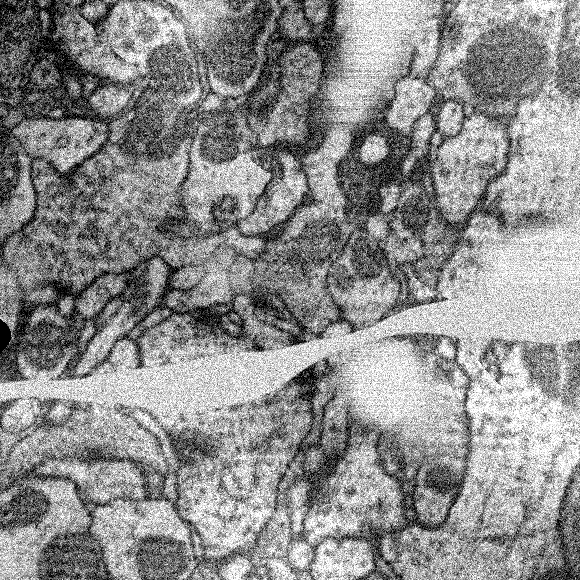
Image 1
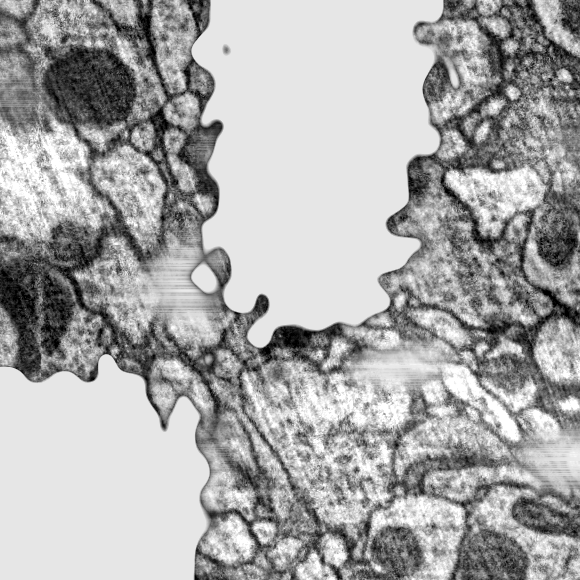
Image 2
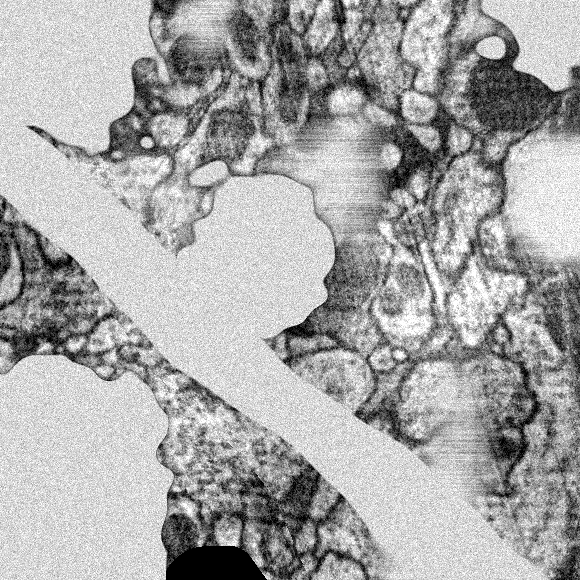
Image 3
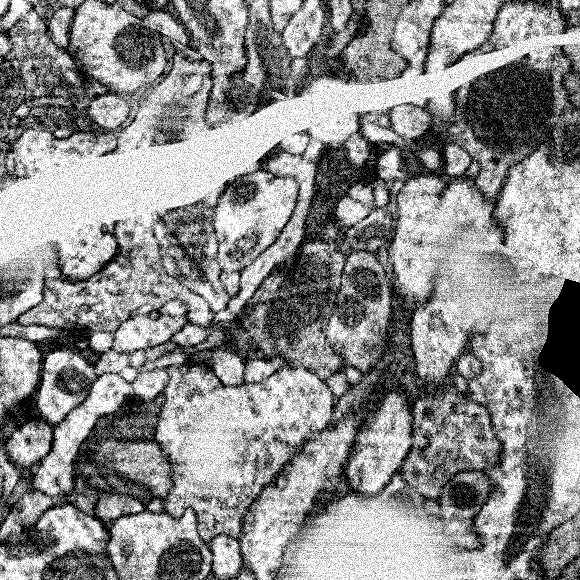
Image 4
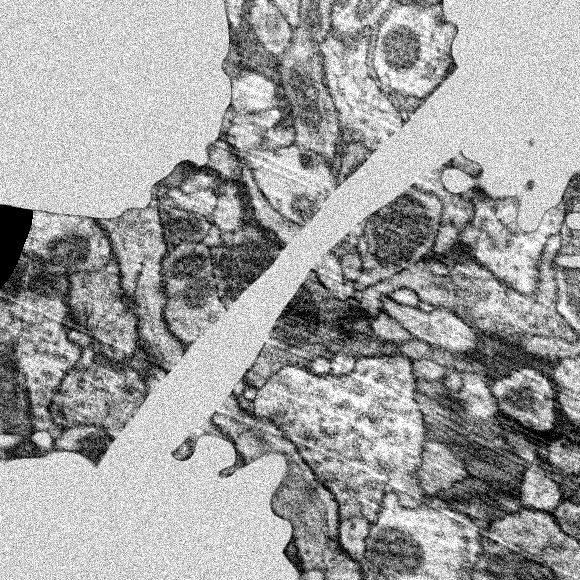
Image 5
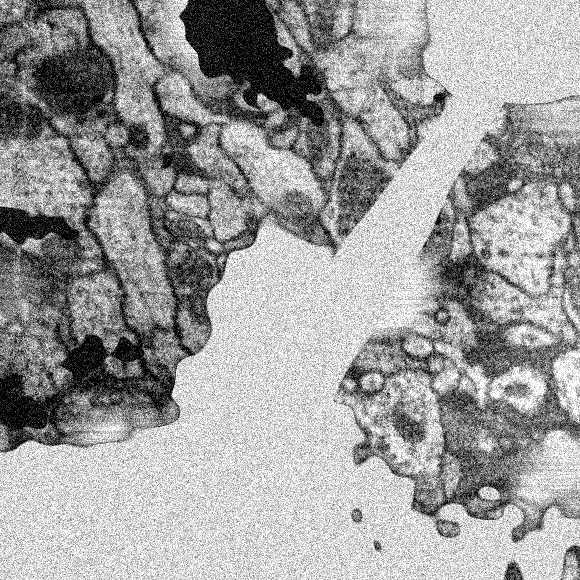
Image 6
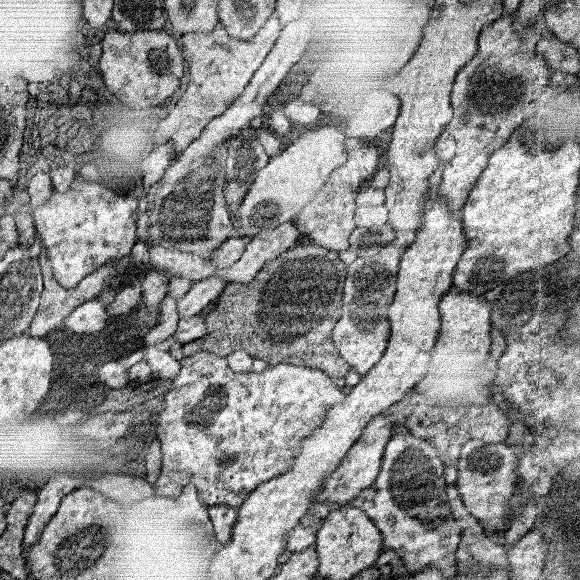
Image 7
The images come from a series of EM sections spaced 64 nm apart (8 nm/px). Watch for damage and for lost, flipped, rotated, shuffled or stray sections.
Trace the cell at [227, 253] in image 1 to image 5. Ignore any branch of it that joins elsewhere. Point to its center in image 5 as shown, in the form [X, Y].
[352, 266]

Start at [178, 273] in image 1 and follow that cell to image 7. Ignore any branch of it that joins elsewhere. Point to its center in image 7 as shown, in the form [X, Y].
[189, 329]

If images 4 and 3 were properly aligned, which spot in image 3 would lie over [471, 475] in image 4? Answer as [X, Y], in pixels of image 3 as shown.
[512, 430]

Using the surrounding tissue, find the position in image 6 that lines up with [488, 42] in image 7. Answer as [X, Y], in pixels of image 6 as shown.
[78, 34]

